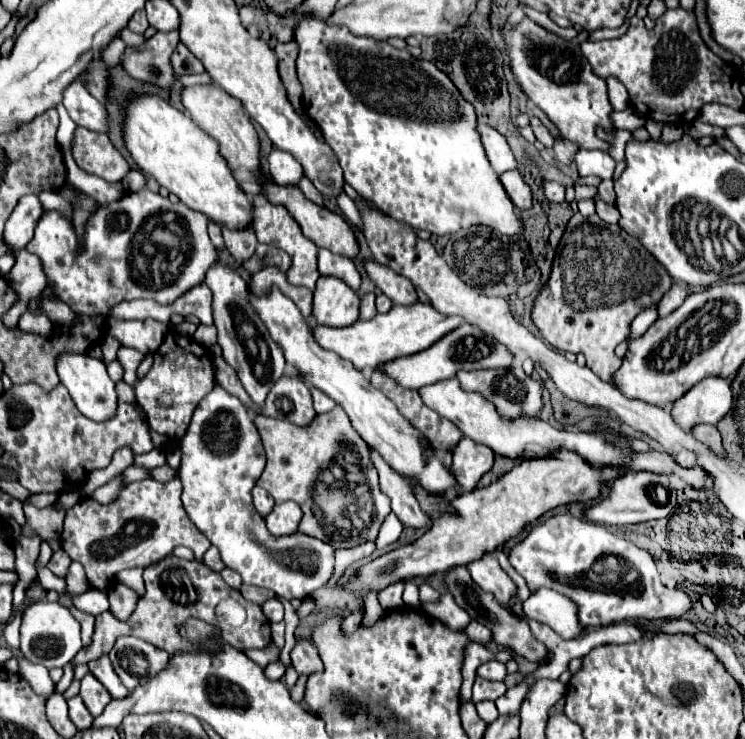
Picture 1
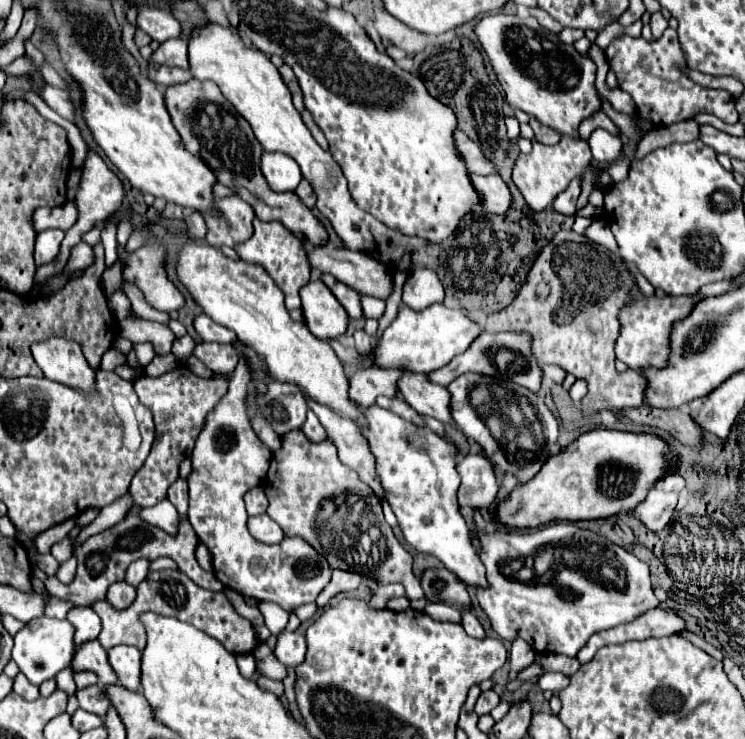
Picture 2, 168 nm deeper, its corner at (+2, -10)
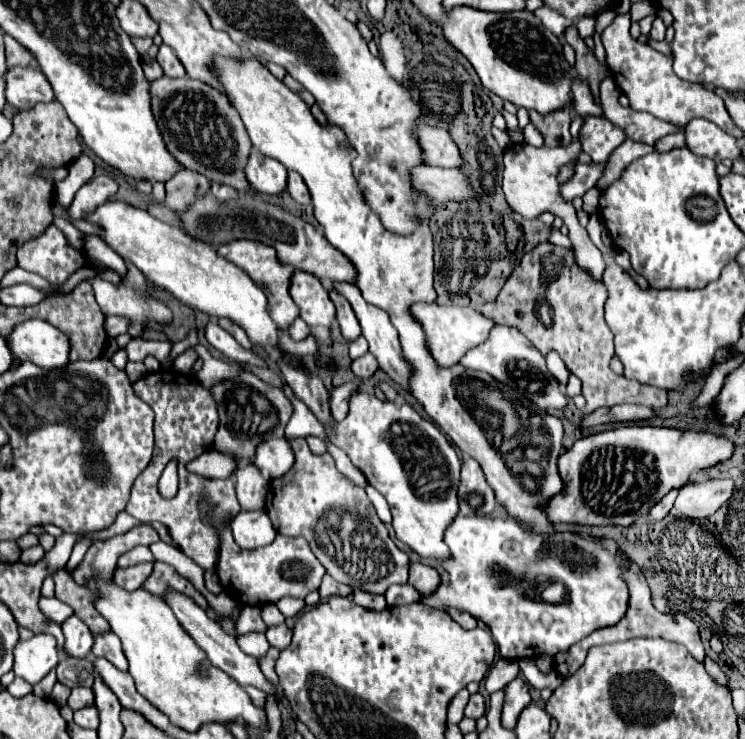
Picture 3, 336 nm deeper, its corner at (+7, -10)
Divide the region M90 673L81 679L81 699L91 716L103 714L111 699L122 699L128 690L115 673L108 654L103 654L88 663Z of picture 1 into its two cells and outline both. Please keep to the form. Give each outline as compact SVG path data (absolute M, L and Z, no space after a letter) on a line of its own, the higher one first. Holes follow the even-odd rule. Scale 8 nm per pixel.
M108 654L96 657L96 659L91 660L88 665L92 676L95 676L99 682L102 682L103 687L108 690L112 699L122 699L122 697L127 696L128 690L126 686L121 683L121 679L119 679L117 673L115 673Z
M91 673L86 674L80 682L80 695L87 711L94 718L101 716L106 706L111 702L111 694L103 687L102 682L99 682Z

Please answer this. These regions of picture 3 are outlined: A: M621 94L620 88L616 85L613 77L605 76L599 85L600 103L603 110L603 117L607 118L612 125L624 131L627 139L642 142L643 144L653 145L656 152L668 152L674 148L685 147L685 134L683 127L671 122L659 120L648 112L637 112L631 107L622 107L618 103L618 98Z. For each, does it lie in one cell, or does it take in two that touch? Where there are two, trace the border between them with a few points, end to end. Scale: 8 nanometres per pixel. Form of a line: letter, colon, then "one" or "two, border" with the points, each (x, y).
A: two, border (682, 131), (667, 133), (659, 137), (652, 144)

